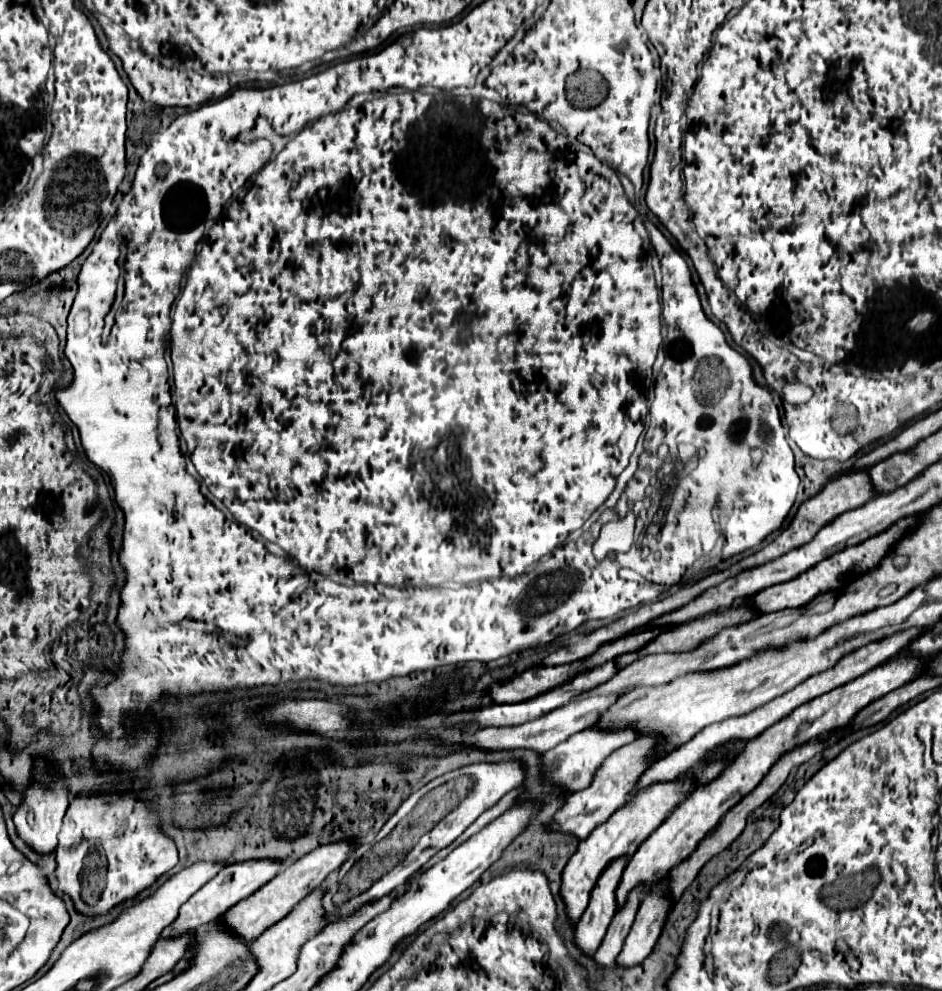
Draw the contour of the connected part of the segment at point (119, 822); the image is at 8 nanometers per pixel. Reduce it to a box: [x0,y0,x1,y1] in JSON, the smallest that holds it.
[55,794,177,916]

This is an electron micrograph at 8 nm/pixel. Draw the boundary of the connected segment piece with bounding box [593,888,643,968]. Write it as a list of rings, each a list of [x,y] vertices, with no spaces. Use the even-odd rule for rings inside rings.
[[[635,888],[635,892],[631,892],[627,904],[615,914],[609,930],[607,930],[607,936],[601,944],[601,948],[597,950],[597,954],[593,956],[595,962],[601,966],[601,968],[611,968],[623,948],[623,942],[629,934],[629,928],[635,920],[635,912],[639,908],[639,896],[643,894],[643,888]]]

